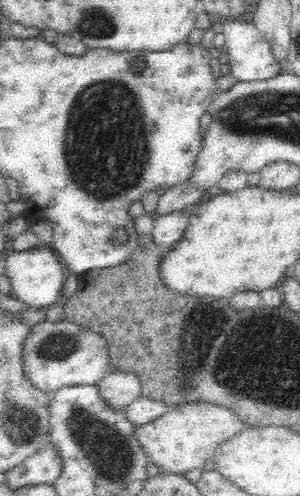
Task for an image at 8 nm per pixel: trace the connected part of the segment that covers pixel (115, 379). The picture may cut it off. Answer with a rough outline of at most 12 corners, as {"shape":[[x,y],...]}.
{"shape":[[109,373],[97,383],[114,411],[142,395],[134,374]]}

